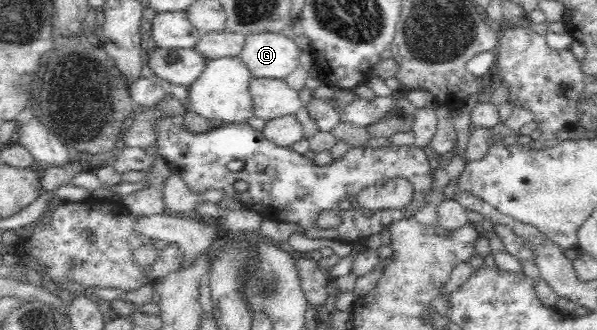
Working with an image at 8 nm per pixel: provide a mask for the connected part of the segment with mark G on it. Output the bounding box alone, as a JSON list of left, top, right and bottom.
[238,32,302,80]

